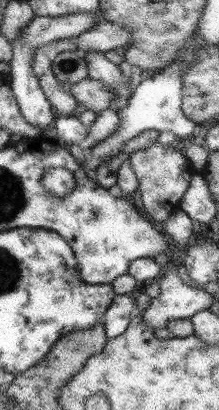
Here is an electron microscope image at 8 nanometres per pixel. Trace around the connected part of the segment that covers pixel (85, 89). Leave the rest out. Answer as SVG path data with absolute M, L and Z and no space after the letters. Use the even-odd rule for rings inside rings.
M88 78L80 80L76 85L64 85L64 88L69 90L80 109L91 110L96 114L108 109L116 97L106 84Z

